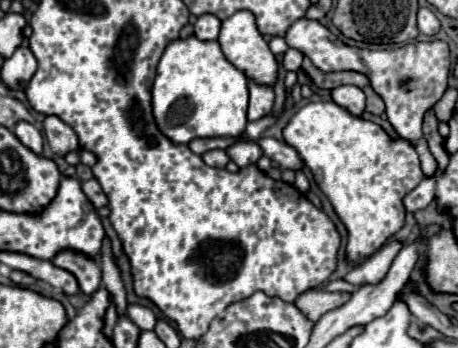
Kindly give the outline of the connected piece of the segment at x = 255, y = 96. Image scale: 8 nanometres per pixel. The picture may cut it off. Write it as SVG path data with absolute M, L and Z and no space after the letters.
M254 80L248 82L250 90L250 106L248 106L248 120L258 120L272 112L274 106L274 90L268 84L256 84Z

